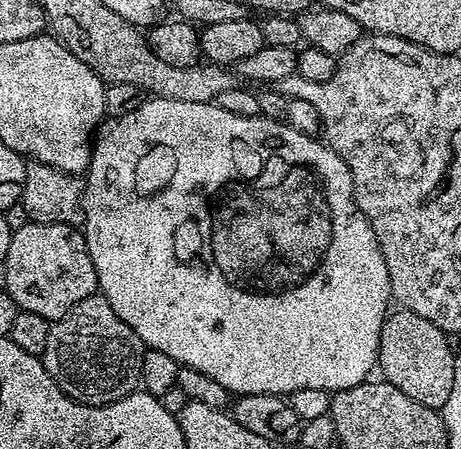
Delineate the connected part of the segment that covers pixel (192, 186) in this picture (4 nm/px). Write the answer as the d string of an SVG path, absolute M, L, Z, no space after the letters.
M149 97L140 107L135 108L126 115L117 118L109 117L100 123L92 144L92 159L88 161L86 181L84 182L84 224L82 233L86 240L86 248L90 252L90 260L94 260L94 272L96 273L96 284L99 293L103 294L105 300L118 312L118 316L143 340L145 347L149 350L166 352L166 356L174 356L174 360L181 367L193 366L200 374L205 374L212 382L217 382L224 390L229 390L232 396L242 394L279 394L287 396L293 394L298 388L322 388L329 392L354 388L358 384L369 381L371 370L375 371L380 356L380 333L384 319L390 313L388 302L393 301L392 289L390 288L390 272L386 272L386 260L382 256L382 248L374 246L372 242L368 248L352 248L350 240L346 238L346 232L354 232L354 228L348 228L352 222L352 206L356 202L352 191L352 173L350 168L341 158L336 156L335 150L327 144L321 144L317 150L312 150L314 139L305 134L297 134L284 120L275 118L247 118L246 116L230 116L226 108L216 105L215 102L183 102L182 100L170 100L169 98Z

